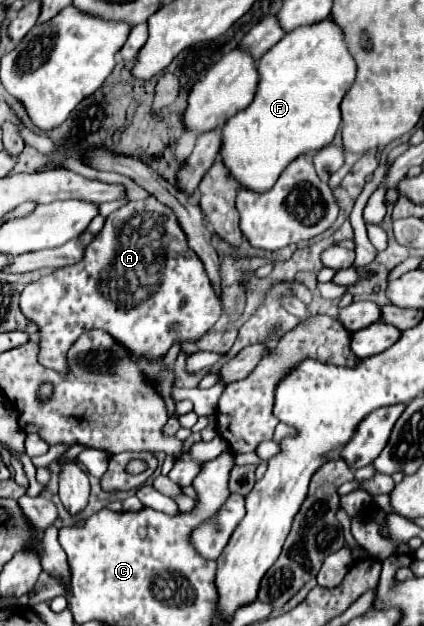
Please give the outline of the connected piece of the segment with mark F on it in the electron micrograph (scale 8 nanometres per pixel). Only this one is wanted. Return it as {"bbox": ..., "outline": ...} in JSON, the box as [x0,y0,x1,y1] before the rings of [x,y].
{"bbox":[221,17,357,193],"outline":[[[327,17],[319,23],[297,27],[295,31],[287,33],[275,47],[271,47],[259,59],[259,75],[261,81],[253,103],[239,111],[235,117],[231,117],[223,127],[221,159],[223,163],[227,163],[227,169],[239,181],[239,185],[263,193],[275,185],[281,171],[297,155],[319,151],[333,141],[341,123],[339,105],[355,81],[357,63],[347,49],[341,27],[331,17]]]}

